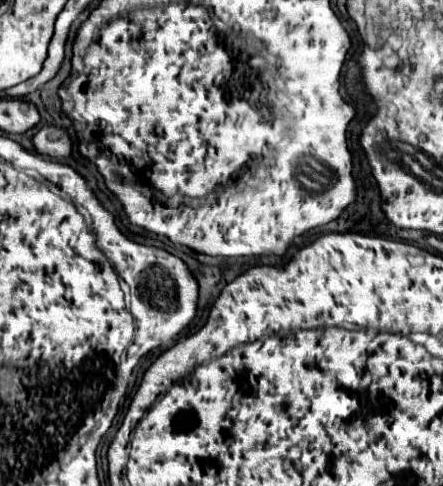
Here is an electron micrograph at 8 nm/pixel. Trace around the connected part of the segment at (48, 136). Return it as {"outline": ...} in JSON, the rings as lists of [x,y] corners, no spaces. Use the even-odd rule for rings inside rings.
{"outline":[[[43,127],[43,129],[39,129],[33,137],[33,143],[35,143],[37,153],[49,155],[49,157],[55,157],[55,159],[69,157],[71,147],[73,147],[73,141],[71,141],[69,133],[61,127]]]}

